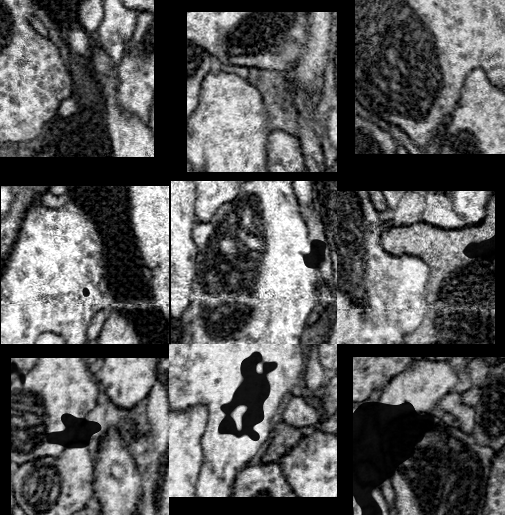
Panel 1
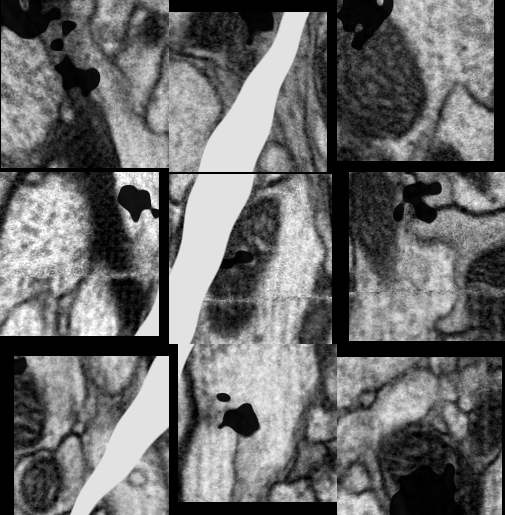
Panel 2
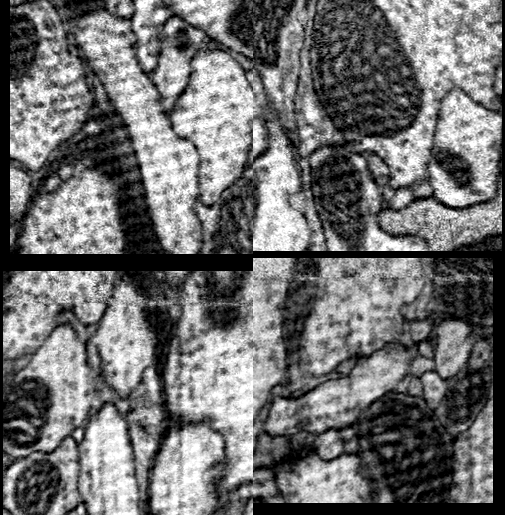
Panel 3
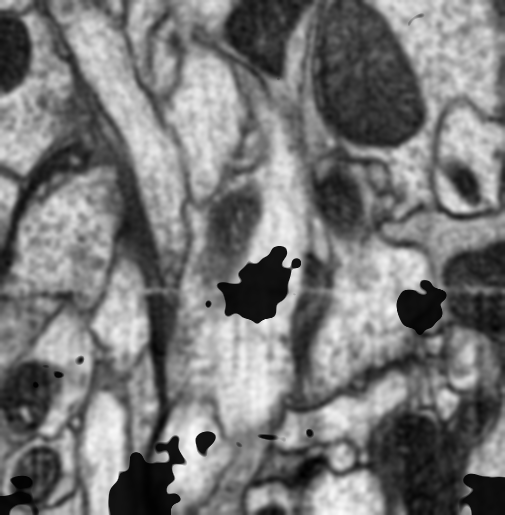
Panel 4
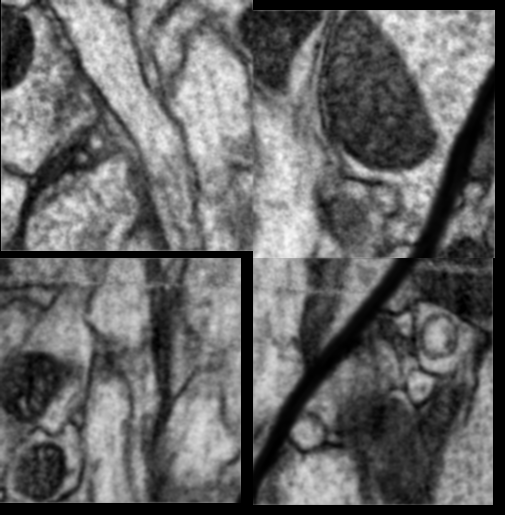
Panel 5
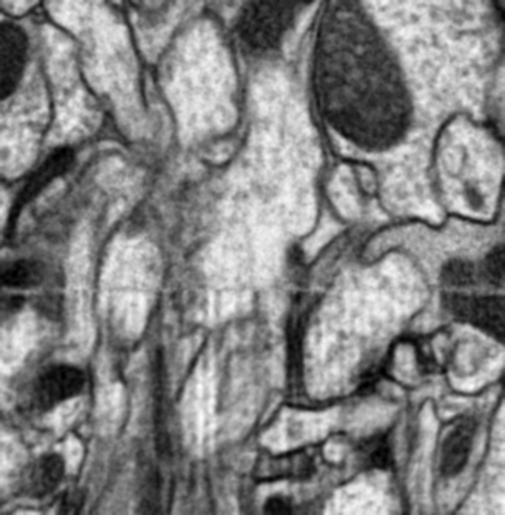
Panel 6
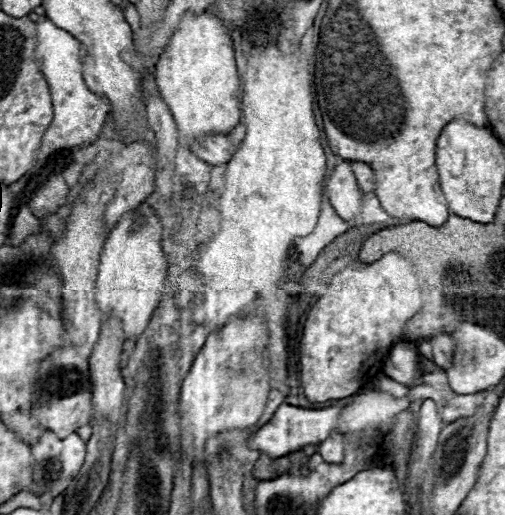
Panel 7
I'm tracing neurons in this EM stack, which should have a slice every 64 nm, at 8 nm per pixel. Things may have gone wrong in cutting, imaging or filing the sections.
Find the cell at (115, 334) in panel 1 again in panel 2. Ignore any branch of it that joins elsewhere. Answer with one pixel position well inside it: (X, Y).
(96, 324)

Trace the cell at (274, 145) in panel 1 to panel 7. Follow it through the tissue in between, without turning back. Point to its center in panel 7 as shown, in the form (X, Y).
(215, 149)

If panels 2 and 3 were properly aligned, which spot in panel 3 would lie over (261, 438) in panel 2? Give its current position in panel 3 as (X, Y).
(234, 454)

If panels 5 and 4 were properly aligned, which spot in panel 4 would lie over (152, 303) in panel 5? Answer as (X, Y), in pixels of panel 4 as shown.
(150, 309)

